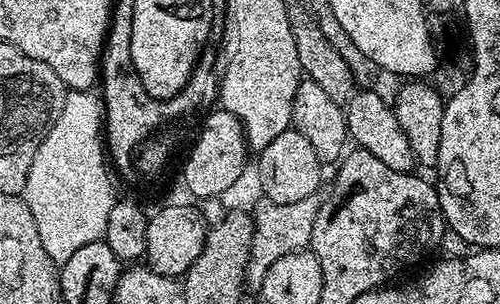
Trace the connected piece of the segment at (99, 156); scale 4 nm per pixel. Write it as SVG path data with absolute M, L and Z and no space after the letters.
M67 92L64 107L60 111L60 119L56 119L56 123L40 143L36 151L36 159L32 159L32 167L28 171L24 190L24 200L32 211L32 219L36 219L36 231L40 231L40 243L44 243L44 251L48 251L48 255L56 263L72 259L72 254L80 251L84 243L105 238L108 211L112 211L116 194L110 186L110 177L106 174L108 157L104 152L103 124L103 99L97 92Z

